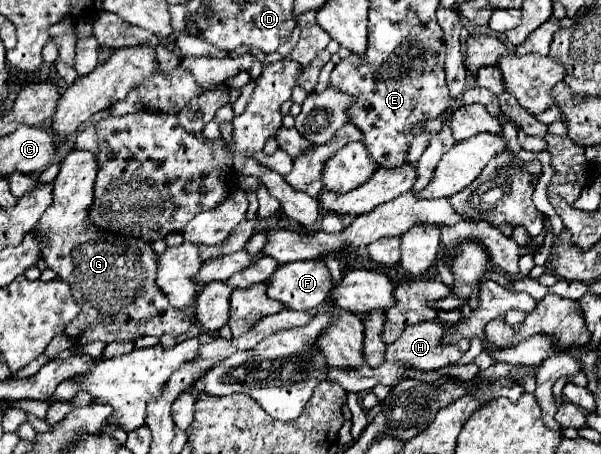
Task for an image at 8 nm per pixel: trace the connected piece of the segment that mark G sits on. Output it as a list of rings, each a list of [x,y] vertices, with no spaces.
[[[71,152],[63,162],[61,170],[55,178],[53,186],[53,202],[41,216],[41,220],[35,226],[41,256],[47,262],[47,266],[57,272],[61,280],[65,280],[71,286],[73,300],[81,306],[81,312],[77,318],[73,318],[65,334],[75,344],[89,344],[95,340],[101,340],[105,344],[115,340],[137,340],[141,336],[153,334],[153,336],[179,336],[186,333],[194,322],[194,318],[183,311],[173,308],[163,290],[157,286],[157,254],[153,252],[151,244],[147,240],[141,240],[137,236],[123,236],[115,232],[107,232],[101,228],[93,228],[89,220],[89,210],[93,204],[93,186],[97,178],[99,164],[91,152]]]

